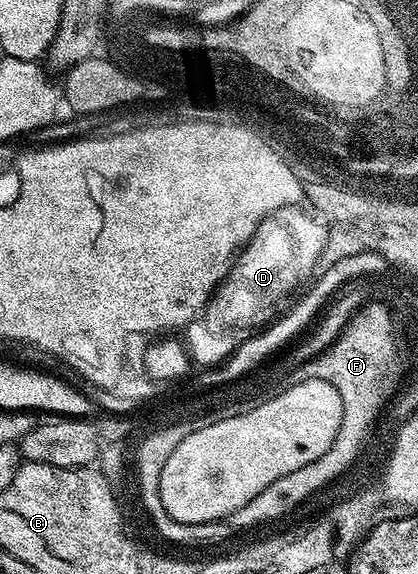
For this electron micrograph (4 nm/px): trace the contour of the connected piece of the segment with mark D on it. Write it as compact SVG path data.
M302 206L282 207L261 220L251 240L231 264L231 272L227 274L229 281L223 281L215 288L206 307L185 328L185 346L194 366L210 369L223 363L243 342L263 331L264 327L284 310L283 302L295 295L291 287L295 287L295 283L299 283L299 279L307 275L307 267L315 263L319 247L323 247L323 227L319 227L319 219L311 223L311 219L307 219L307 209Z

